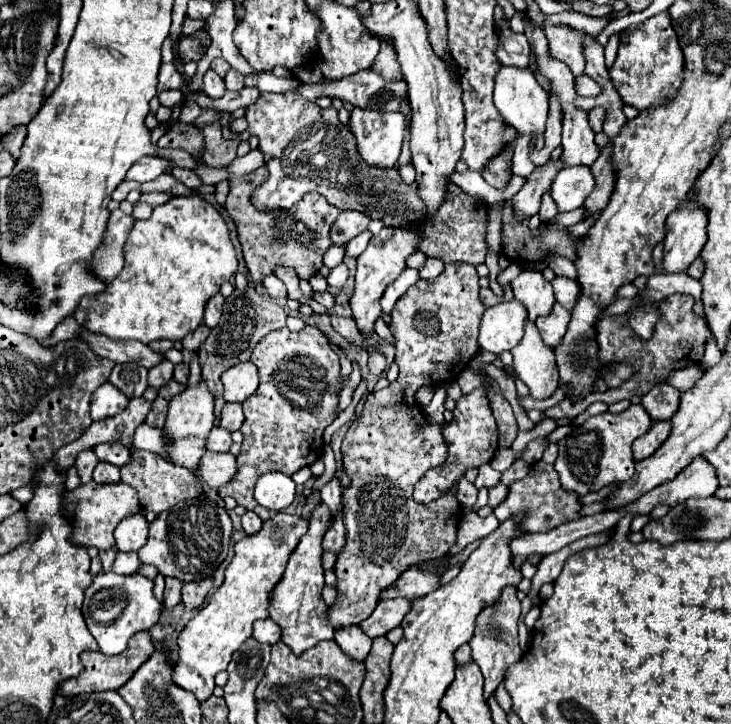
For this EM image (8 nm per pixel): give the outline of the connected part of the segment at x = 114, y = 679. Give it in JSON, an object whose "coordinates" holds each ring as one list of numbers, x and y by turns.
{"coordinates":[[140,632,134,634,128,642,128,648,122,654,116,656,104,656,100,652,86,652,82,654,82,664,84,670,80,672,80,676,70,678,66,682,62,682,60,686,60,694,82,694,82,692,104,692,104,690,118,690,120,686,124,686,124,682,128,682,132,678,132,674,152,656,154,652,154,644,150,638,150,632]]}

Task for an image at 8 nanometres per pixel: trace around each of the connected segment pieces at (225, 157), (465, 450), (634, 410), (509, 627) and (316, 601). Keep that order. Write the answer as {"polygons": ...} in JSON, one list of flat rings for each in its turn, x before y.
{"polygons":[[[220,122,206,126,202,132,204,132,204,142,206,142,202,162,206,162,206,166,212,166,212,168,226,167,237,157,238,144,242,140,240,138,224,140,222,132,220,132]],[[480,386,478,390,472,390,470,394,462,396,456,402,456,408,452,410,452,414,454,414,452,422,446,422,444,428,442,428,442,436,444,436,444,442,448,446,448,458,446,458,446,462,442,466,430,468,416,482,412,498,418,504,428,504,428,502,434,502,440,496,444,496,452,486,456,486,456,480,462,478,464,470,468,470,472,466,478,468,480,464,490,462,496,448,498,448,498,428,496,428,496,420,492,416,484,386]],[[632,404,628,410,620,414,604,412,588,418,582,426,576,428,574,434,558,442,560,450,554,468,560,476,562,488,578,496,584,496,590,492,598,492,608,484,618,484,632,478,634,458,630,446,638,436,646,434,650,426,652,426,652,418,646,414,646,410,640,404]],[[508,588,500,596,500,602,488,610,482,610,480,618,476,620,476,634,470,640,470,646,472,646,472,660,480,666,484,680,486,680,484,682,484,700,488,700,494,694,494,690,502,682,508,666,516,664,522,658,522,650,518,646,520,614,522,614,522,610,520,610,520,600,516,598,516,588]],[[320,502,310,516,308,532,300,538,296,550,292,552,286,572,270,594,270,618,282,628,282,642,292,650,294,656,300,656,304,650,316,646,322,640,332,640,334,630,328,626,328,606,324,604,320,590,324,586,324,568,322,568,322,538,330,526,332,512]]]}

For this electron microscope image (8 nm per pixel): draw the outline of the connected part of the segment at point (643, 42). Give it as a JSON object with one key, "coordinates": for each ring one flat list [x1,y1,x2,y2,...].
{"coordinates":[[668,10,620,32,618,56,610,68,610,80,624,104,630,104,638,110,646,110,648,106,656,106,672,98,672,94,676,94,680,86,682,70,684,58]]}

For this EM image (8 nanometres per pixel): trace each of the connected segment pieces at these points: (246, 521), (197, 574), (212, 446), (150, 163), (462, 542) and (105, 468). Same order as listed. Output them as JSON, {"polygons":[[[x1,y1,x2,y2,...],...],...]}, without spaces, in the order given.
{"polygons":[[[248,510,244,516,242,516,242,528,246,534,256,534,260,528,262,528,262,520,252,512]],[[206,496,192,502,180,502,174,508,162,512,148,532,148,542,138,550,142,564,152,564,164,576,174,576,182,582,196,582,212,578,214,570,228,556,228,542,232,532,232,520,224,506]],[[216,426,210,430,210,436,208,436,208,450,212,452,228,452,232,446,232,438,230,438,230,432]],[[146,156,146,158,140,158,138,162,132,164,132,170,128,170,124,180,150,182,150,180,158,178,168,166,172,166,172,162,168,162,164,158,156,158,156,156]],[[466,514,462,520,460,520,460,526,458,526,458,538,450,550,452,556,456,556,458,552,462,552,468,544,476,542,476,540,482,540,484,536,492,534,496,528,500,526,498,518,494,514,486,516,486,518,480,518,478,514]],[[100,462,94,470,94,482,96,484,114,484,120,482,120,470,118,466,112,466,108,462]]]}

